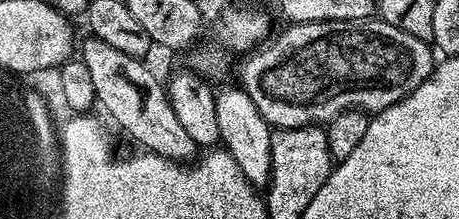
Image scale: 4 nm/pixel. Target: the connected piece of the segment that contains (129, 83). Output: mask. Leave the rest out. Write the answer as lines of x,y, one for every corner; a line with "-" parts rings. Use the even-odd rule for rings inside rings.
88,36
88,41
81,45
81,58
85,66
89,69
90,78
93,79
93,91
95,100
99,105
103,104
103,109
116,121
118,128
122,132
133,135
136,146
144,150
157,153
162,157
168,157
171,161
187,163
192,160
191,152
197,149
195,140
181,127
181,119
177,119
175,108
171,105
171,98
168,90
159,82
159,77
146,64
146,60
125,55
125,51
119,51
117,47
111,47
100,37

